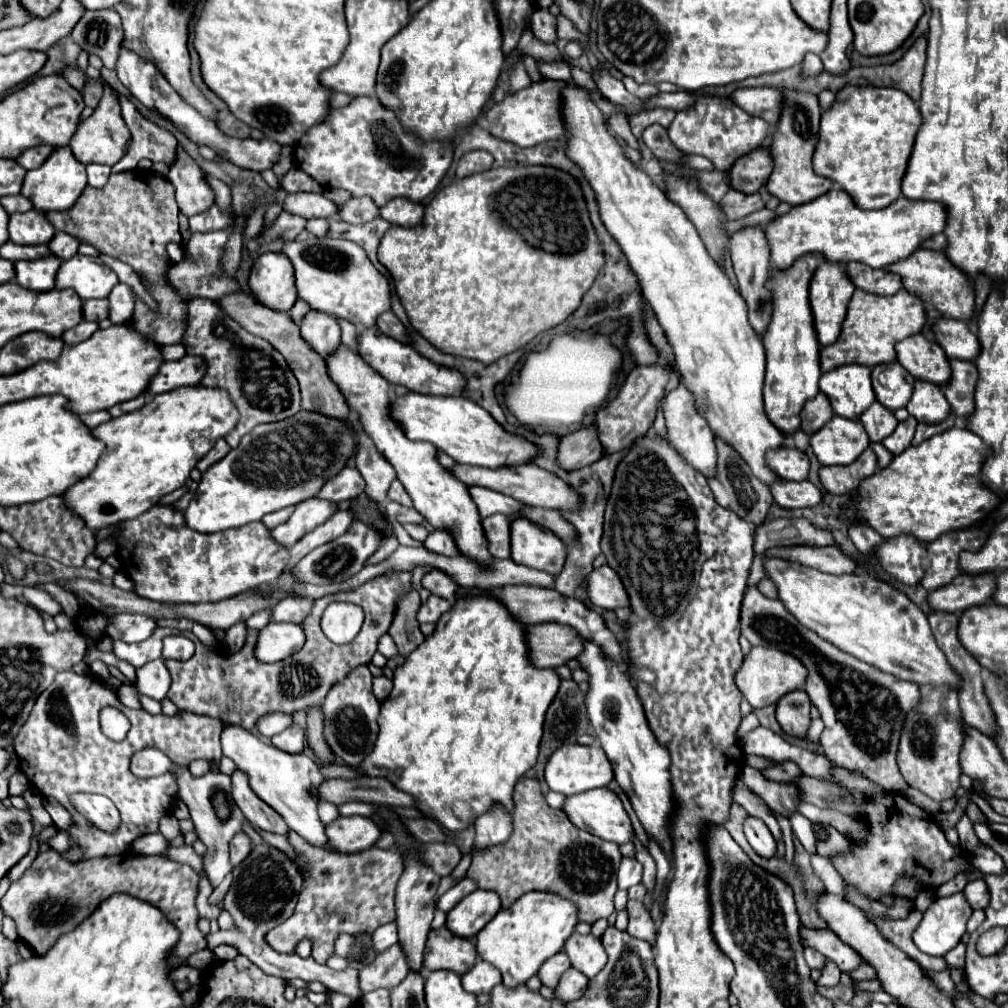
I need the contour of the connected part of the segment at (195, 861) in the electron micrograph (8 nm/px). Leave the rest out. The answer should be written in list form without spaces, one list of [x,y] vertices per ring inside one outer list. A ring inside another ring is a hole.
[[[183,845],[183,847],[169,847],[163,855],[165,855],[165,857],[169,857],[169,859],[173,859],[173,861],[187,863],[187,865],[191,865],[197,873],[199,873],[199,871],[203,873],[201,857],[195,853],[195,849],[193,849],[191,845]]]

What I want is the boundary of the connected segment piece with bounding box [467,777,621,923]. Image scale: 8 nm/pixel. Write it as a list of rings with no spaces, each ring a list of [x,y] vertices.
[[[521,777],[515,785],[515,813],[513,813],[513,833],[511,837],[487,851],[477,851],[473,855],[473,863],[467,871],[467,877],[477,881],[479,889],[495,891],[501,899],[501,909],[507,909],[515,899],[529,891],[553,891],[565,899],[571,899],[579,907],[579,921],[595,923],[601,917],[609,917],[613,909],[613,895],[617,891],[615,867],[621,861],[619,845],[603,841],[583,829],[577,829],[561,809],[551,809],[539,789],[539,783],[531,777]]]

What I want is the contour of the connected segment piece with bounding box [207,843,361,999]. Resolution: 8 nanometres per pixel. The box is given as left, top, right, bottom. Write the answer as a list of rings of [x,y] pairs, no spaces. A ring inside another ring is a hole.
[[[267,843],[253,845],[247,859],[243,859],[241,865],[233,867],[231,887],[229,887],[229,891],[221,903],[223,909],[227,909],[231,913],[231,917],[235,921],[235,929],[217,931],[213,935],[207,935],[209,949],[215,949],[217,945],[227,943],[227,945],[237,947],[237,951],[241,955],[245,955],[249,961],[253,961],[267,975],[275,975],[281,979],[299,977],[307,983],[309,981],[321,981],[329,989],[341,991],[341,993],[349,995],[351,999],[359,999],[361,993],[359,993],[359,979],[357,979],[355,969],[335,971],[335,969],[329,969],[325,965],[315,963],[311,957],[301,959],[299,955],[277,953],[265,943],[265,925],[279,925],[281,913],[293,913],[293,909],[297,905],[297,893],[301,891],[301,883],[303,883],[301,873],[297,871],[295,863],[283,851],[277,851],[275,847],[271,847]]]

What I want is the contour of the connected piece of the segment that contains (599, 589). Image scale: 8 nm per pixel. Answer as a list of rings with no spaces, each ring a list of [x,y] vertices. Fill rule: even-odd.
[[[609,565],[593,569],[585,577],[583,585],[585,585],[585,591],[587,591],[589,603],[595,605],[595,607],[601,607],[601,609],[629,607],[627,591]]]

